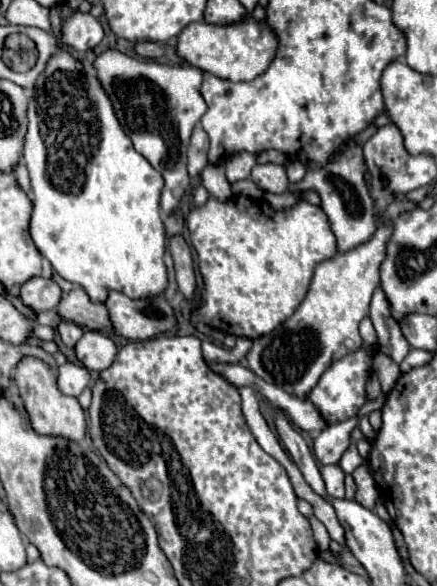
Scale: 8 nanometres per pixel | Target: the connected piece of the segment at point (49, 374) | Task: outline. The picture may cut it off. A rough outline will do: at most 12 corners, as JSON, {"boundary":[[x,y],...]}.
{"boundary":[[17,363],[17,387],[37,433],[81,441],[85,413],[57,387],[57,369]]}

